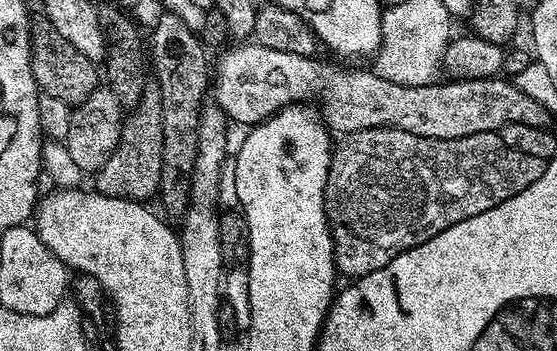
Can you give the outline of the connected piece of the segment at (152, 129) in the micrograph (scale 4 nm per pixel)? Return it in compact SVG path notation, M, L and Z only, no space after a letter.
M148 88L141 100L124 117L117 148L93 175L94 189L107 197L146 203L155 198L161 184L163 133L161 132L161 96L158 89Z

